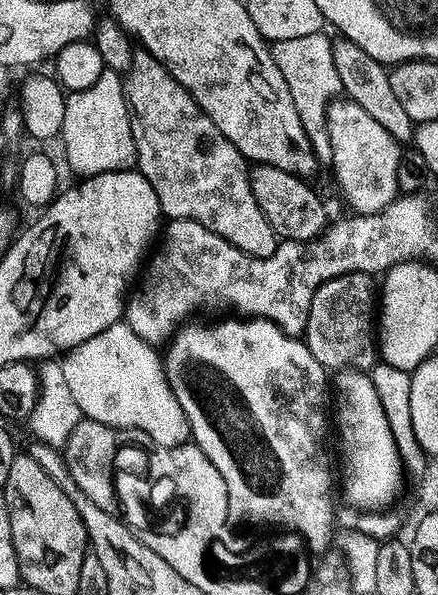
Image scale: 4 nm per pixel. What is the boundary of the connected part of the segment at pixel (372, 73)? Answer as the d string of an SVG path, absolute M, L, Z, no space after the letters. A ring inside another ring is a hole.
M337 38L334 42L333 56L336 60L336 71L340 74L343 92L353 103L360 105L366 113L371 114L380 125L390 132L401 146L413 144L415 126L408 113L401 106L393 92L389 70L374 57L364 52L360 46L348 39Z

